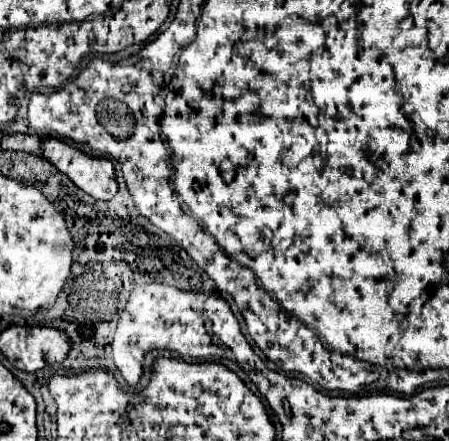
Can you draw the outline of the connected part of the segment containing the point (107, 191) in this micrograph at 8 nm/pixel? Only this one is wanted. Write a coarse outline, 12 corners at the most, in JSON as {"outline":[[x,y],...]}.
{"outline":[[21,136],[17,150],[43,156],[95,200],[119,184],[107,158],[55,136]]}

